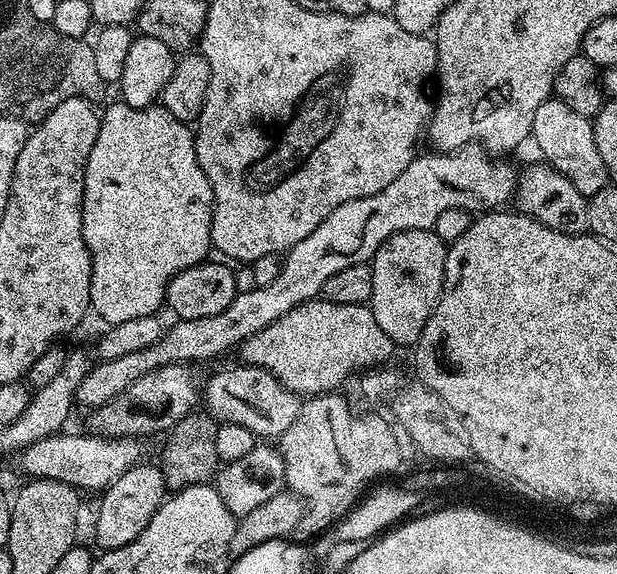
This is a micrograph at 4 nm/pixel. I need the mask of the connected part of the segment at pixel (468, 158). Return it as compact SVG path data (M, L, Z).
M475 143L453 149L451 153L429 152L423 157L422 154L415 156L414 161L408 163L408 167L404 167L404 171L400 171L400 175L396 175L396 179L392 179L392 183L388 183L388 187L384 187L382 193L364 199L352 199L348 203L336 207L336 211L332 211L332 215L328 215L324 219L324 223L320 223L320 227L316 227L316 231L312 231L312 235L308 235L308 239L300 239L300 243L296 243L296 247L288 250L282 262L280 275L276 279L272 279L272 283L247 293L239 292L232 299L232 303L228 303L228 307L224 307L224 311L220 311L218 315L186 321L177 320L174 323L176 325L171 328L169 326L159 341L152 346L122 354L114 359L101 360L100 364L97 362L91 368L89 378L83 380L78 388L77 402L80 405L88 406L88 409L95 409L106 405L112 398L118 397L136 379L142 378L148 372L162 366L199 363L198 361L212 359L228 349L237 350L242 342L252 335L256 335L264 327L276 323L276 319L280 319L280 315L288 315L288 311L300 307L305 301L315 300L324 279L336 275L336 271L344 271L344 267L373 258L393 233L403 233L413 229L433 229L436 215L440 215L440 211L448 211L448 207L460 207L471 211L494 211L505 206L502 204L513 198L516 188L516 169L505 165L502 162L505 160L495 159L483 146Z

